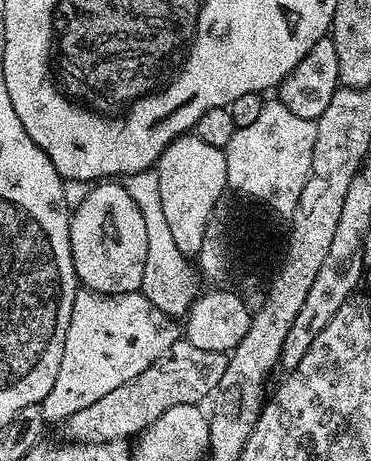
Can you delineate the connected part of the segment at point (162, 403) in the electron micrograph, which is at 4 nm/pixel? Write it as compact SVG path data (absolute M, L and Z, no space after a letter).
M179 338L174 341L171 348L168 348L163 355L158 356L139 376L134 377L127 384L120 384L115 391L108 392L95 403L65 419L60 424L62 435L67 441L82 443L113 442L135 437L145 430L146 425L154 423L156 419L164 414L168 408L178 404L199 405L204 398L210 397L217 391L220 380L223 379L224 371L227 368L229 355L218 352L208 352L207 349L197 348L188 338Z

